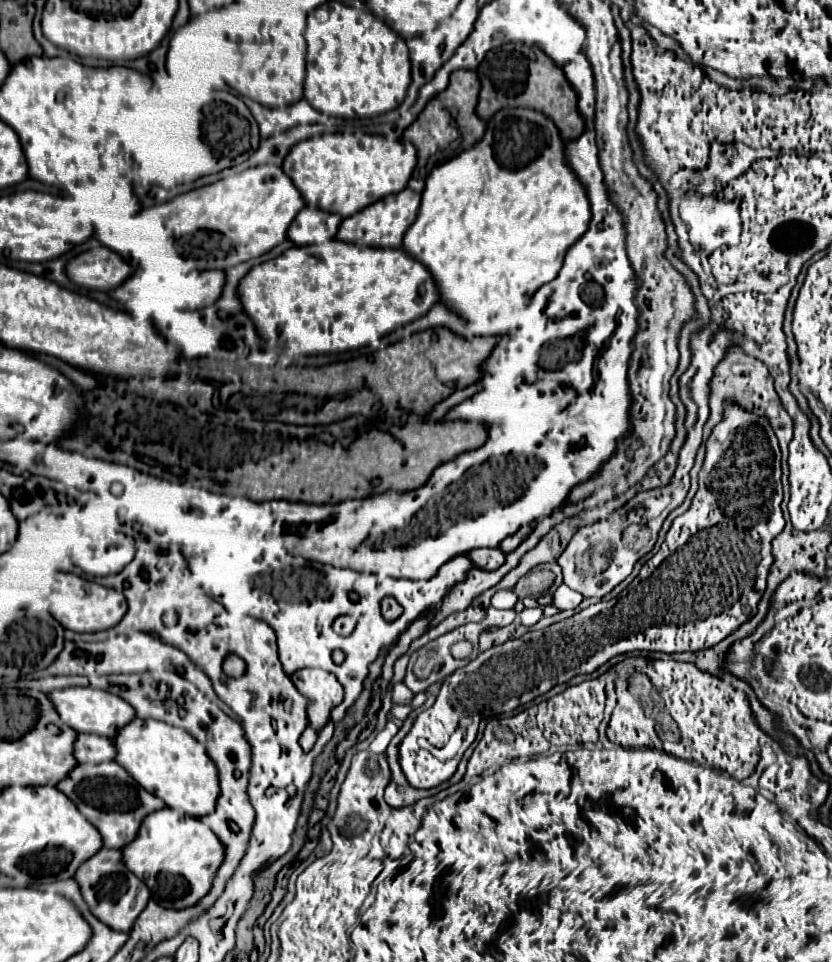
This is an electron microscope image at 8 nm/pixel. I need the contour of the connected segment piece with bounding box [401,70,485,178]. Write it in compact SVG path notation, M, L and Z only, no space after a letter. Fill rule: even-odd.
M457 70L455 74L451 74L447 90L435 96L419 114L419 118L403 132L401 142L411 142L417 148L417 166L415 166L413 178L425 178L425 174L431 168L451 160L453 156L471 148L483 138L485 124L475 116L477 94L479 94L477 74L469 70ZM467 116L469 116L469 122L467 122Z

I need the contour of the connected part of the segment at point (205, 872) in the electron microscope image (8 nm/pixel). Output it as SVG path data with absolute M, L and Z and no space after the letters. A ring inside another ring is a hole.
M161 808L145 816L135 840L121 848L123 864L149 886L155 900L171 908L185 908L203 898L223 860L223 844L197 818L173 808Z

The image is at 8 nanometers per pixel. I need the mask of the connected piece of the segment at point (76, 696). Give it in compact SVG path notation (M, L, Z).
M61 688L53 690L49 700L63 722L73 730L119 730L119 726L125 726L135 718L135 710L123 698L97 688Z

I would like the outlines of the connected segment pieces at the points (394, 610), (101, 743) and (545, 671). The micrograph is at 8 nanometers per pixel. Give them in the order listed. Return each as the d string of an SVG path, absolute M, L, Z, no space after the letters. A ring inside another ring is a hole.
M385 598L385 600L381 602L381 612L383 612L383 616L385 616L387 620L395 620L395 618L399 618L399 614L401 614L403 610L401 610L401 606L397 604L395 598Z
M79 734L75 740L75 760L77 762L111 762L115 758L115 746L111 746L111 738L103 738L97 734Z
M725 402L723 420L711 430L705 442L705 450L705 462L697 478L699 490L691 502L691 508L673 520L658 553L643 564L639 576L615 600L599 602L573 614L563 622L551 624L543 630L529 630L517 640L493 646L491 650L481 652L467 666L457 668L449 678L445 678L445 684L441 686L435 704L417 716L411 732L399 744L399 764L407 782L413 788L427 790L449 780L457 770L463 752L475 740L479 722L483 718L505 714L519 708L521 704L529 704L533 698L549 692L555 684L565 684L577 674L595 672L601 664L605 664L617 654L627 654L633 650L657 650L673 654L711 648L729 634L733 634L743 622L747 622L756 614L761 598L751 598L751 594L755 594L757 590L747 590L743 586L739 588L739 582L735 582L735 578L765 580L773 564L771 542L785 528L785 520L779 506L783 500L783 490L781 450L777 444L777 436L765 416L751 414L747 408L735 402ZM463 716L469 716L471 724L465 730L461 750L449 762L441 762L427 750L443 748L449 742L451 734L461 726Z

